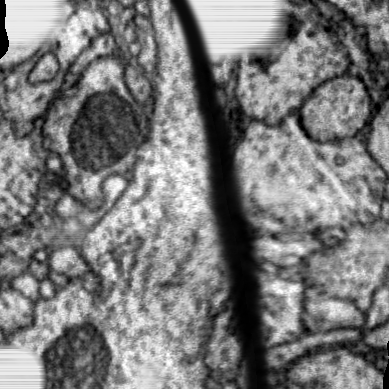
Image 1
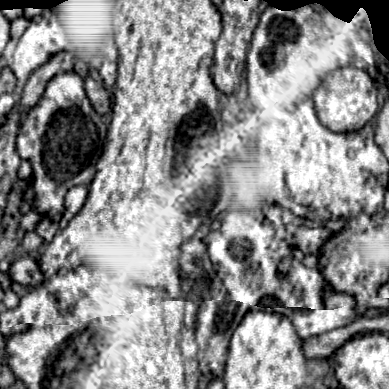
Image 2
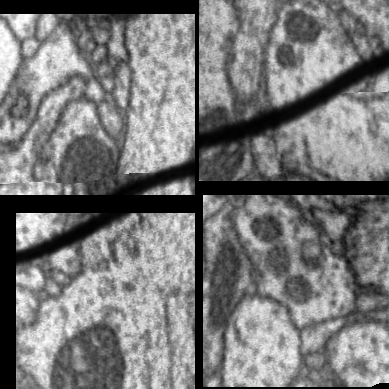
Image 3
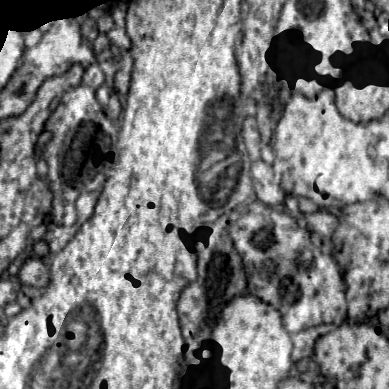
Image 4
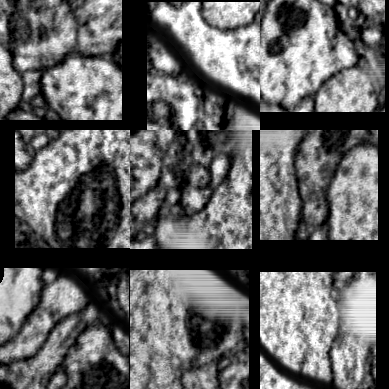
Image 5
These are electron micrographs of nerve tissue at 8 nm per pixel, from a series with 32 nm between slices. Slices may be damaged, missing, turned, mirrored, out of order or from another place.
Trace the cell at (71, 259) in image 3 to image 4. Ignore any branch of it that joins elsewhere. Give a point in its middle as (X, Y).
(33, 272)

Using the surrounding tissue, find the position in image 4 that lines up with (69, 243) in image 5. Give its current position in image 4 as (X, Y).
(55, 378)

